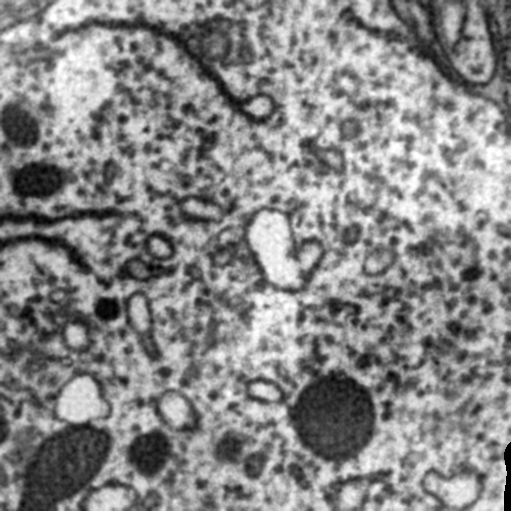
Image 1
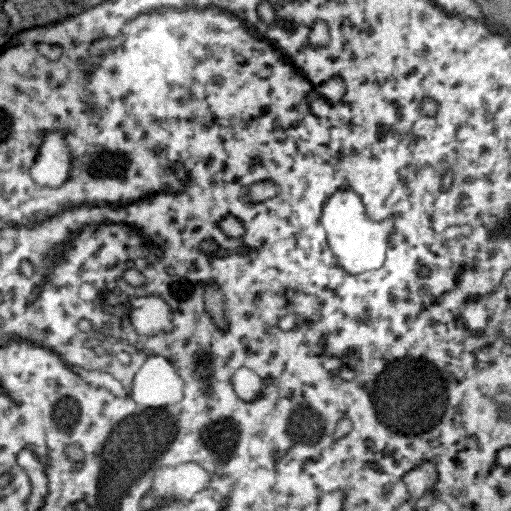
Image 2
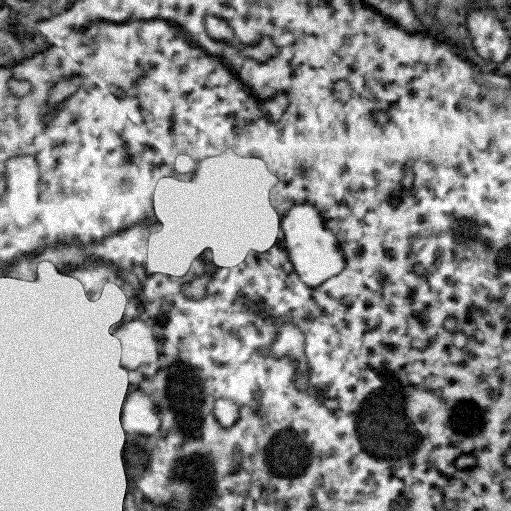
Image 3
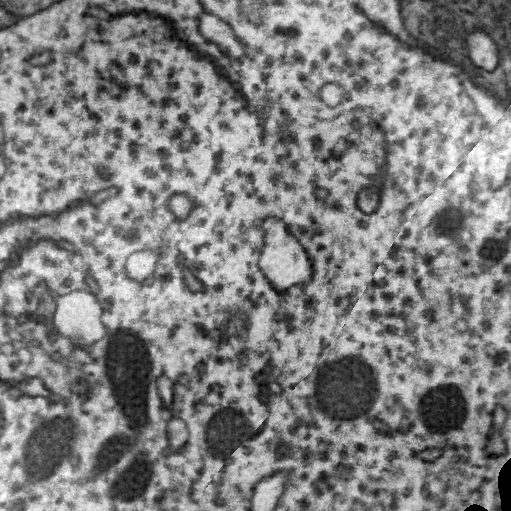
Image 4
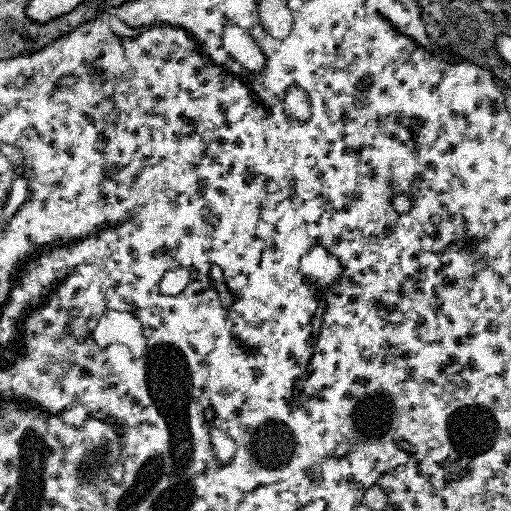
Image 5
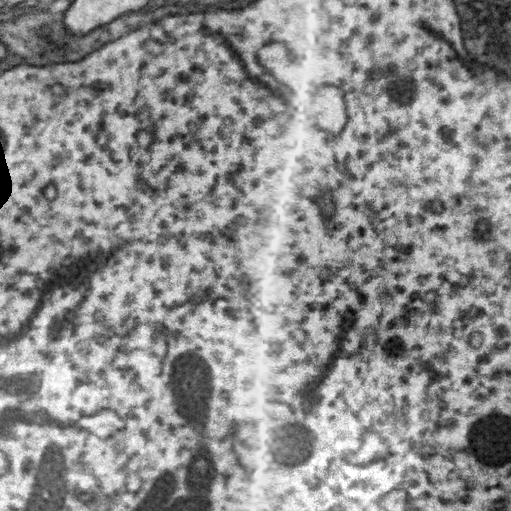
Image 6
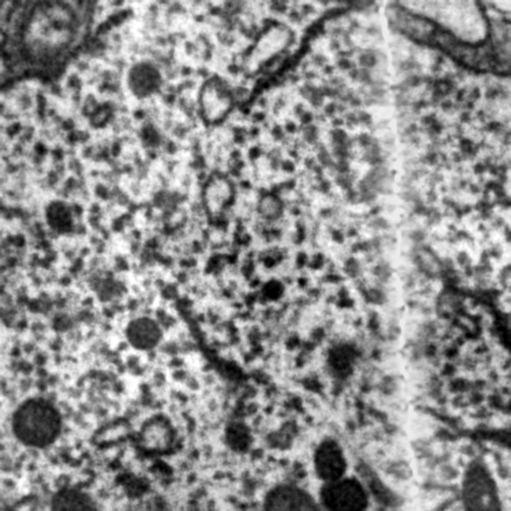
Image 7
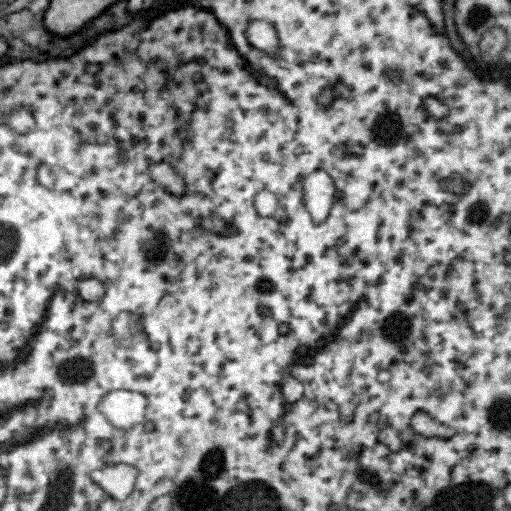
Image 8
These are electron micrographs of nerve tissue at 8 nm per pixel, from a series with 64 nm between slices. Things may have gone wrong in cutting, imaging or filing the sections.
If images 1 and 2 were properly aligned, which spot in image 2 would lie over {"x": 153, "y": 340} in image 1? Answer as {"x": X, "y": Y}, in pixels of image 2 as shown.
{"x": 228, "y": 319}

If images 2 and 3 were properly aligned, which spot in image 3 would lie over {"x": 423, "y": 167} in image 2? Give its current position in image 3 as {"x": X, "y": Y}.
{"x": 382, "y": 173}

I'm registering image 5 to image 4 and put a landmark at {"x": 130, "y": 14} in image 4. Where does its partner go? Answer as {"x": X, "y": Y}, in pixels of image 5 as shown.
{"x": 153, "y": 30}

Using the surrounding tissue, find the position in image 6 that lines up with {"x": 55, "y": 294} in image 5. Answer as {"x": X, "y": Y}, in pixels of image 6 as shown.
{"x": 82, "y": 299}

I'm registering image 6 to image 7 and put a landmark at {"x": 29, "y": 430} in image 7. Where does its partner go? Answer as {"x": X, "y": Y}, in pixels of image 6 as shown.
{"x": 503, "y": 448}

